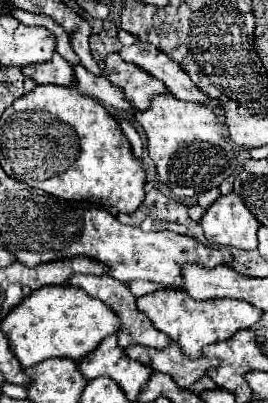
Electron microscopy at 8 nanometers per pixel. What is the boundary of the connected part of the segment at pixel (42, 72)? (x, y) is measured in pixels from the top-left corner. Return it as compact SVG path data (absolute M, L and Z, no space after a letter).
M54 53L54 59L50 63L40 63L38 67L22 67L22 73L26 77L32 77L38 85L74 85L74 67L58 53Z

